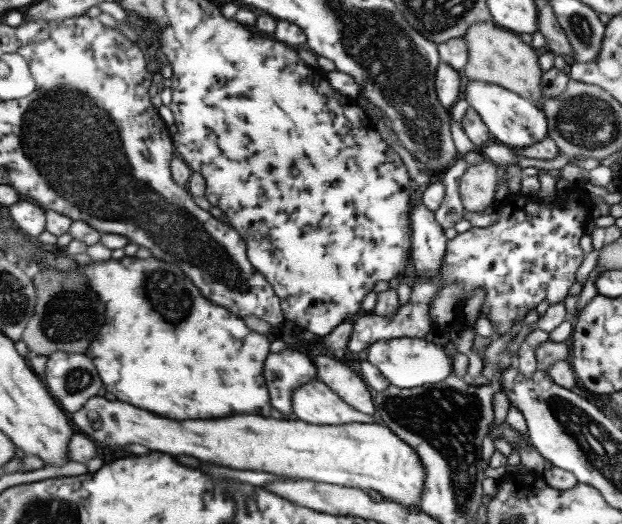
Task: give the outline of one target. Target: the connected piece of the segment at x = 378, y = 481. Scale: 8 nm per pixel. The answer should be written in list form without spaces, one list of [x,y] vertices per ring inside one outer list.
[[[94,396],[82,410],[70,414],[72,424],[110,446],[144,444],[152,450],[168,454],[192,454],[220,466],[238,470],[264,470],[272,474],[312,480],[318,484],[334,484],[344,488],[360,488],[378,492],[384,500],[404,508],[420,508],[424,502],[426,468],[414,448],[382,422],[348,426],[318,426],[302,420],[276,420],[254,414],[242,414],[218,420],[172,420],[160,418],[148,410],[140,410],[128,402],[112,402]]]

